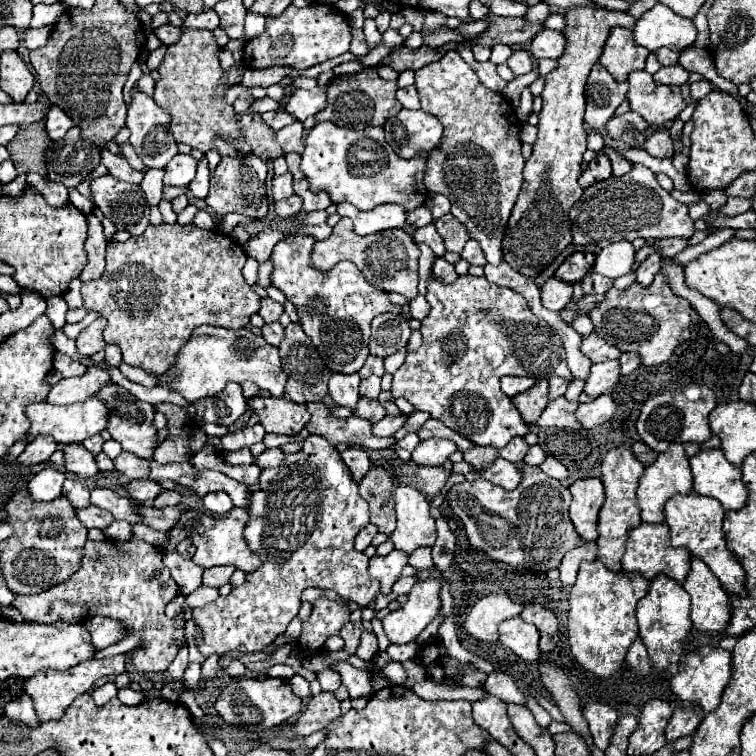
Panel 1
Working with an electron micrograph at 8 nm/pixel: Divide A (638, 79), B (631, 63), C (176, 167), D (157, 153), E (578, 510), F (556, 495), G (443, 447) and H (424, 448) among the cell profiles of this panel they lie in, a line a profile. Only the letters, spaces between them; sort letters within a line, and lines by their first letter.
A
B
C
D
E
F
G H

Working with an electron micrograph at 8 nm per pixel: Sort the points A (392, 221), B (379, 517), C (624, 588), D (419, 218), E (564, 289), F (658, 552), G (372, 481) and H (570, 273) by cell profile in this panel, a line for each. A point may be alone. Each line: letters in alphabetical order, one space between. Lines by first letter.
A
B G
C
D
E
F
H

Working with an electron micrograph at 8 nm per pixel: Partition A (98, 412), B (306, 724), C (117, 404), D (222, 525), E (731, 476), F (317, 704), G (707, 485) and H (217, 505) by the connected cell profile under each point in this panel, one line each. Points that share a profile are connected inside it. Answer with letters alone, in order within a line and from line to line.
A
B F
C
D
E G
H

